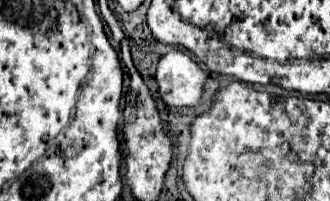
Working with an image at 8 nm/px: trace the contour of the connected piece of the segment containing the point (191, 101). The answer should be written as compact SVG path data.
M169 51L159 59L157 73L155 73L159 95L169 107L197 107L201 103L201 93L205 85L205 73L203 69L183 51Z

